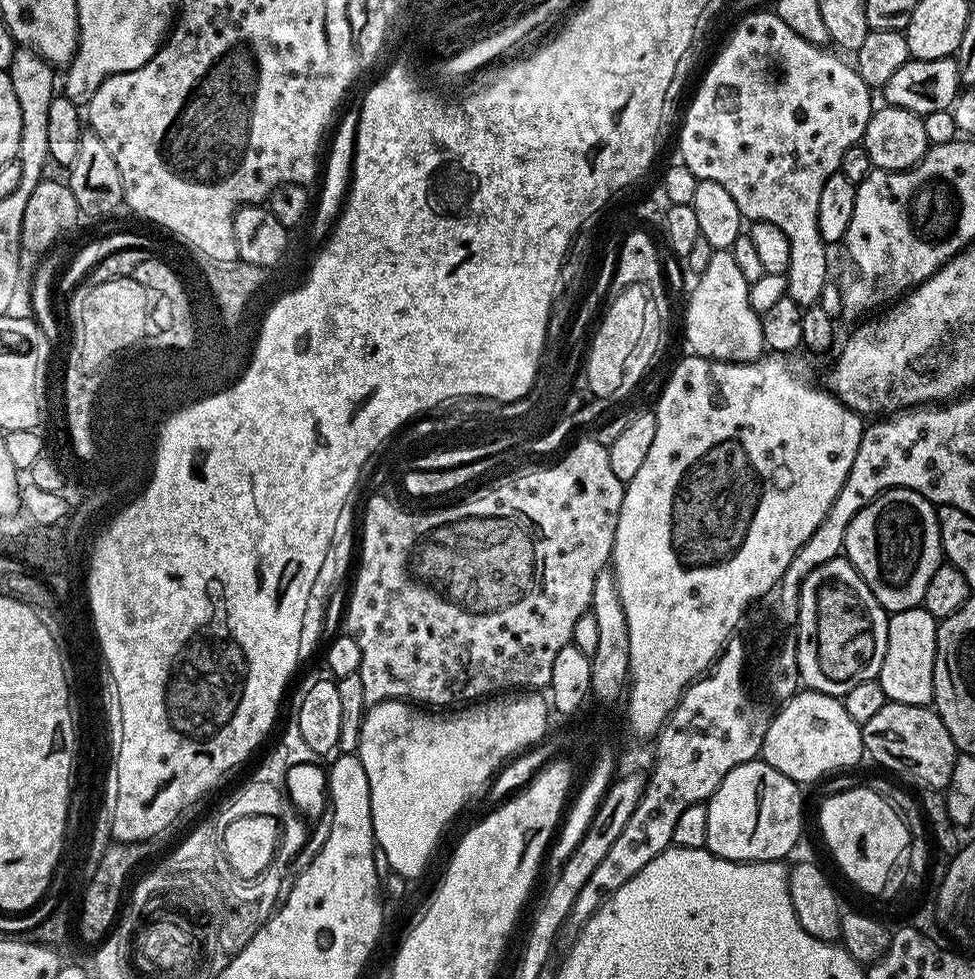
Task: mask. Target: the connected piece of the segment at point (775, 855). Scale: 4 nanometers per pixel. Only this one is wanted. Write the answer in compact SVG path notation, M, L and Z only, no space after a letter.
M762 758L734 766L706 801L706 847L715 856L737 862L780 862L800 840L804 828L801 785L774 770Z

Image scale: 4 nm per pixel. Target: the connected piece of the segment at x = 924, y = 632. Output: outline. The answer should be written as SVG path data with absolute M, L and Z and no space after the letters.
M922 606L889 615L886 658L880 667L878 679L891 703L921 706L932 704L937 627L937 617L931 616Z

